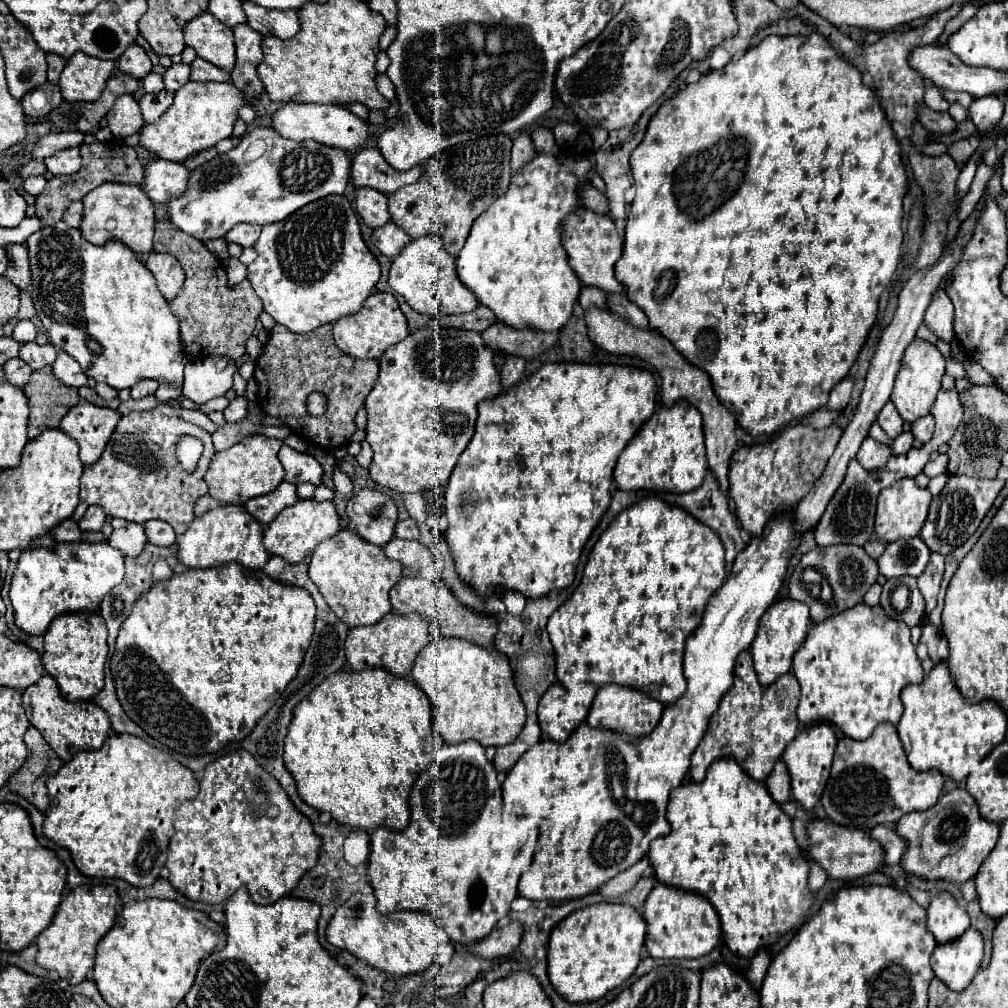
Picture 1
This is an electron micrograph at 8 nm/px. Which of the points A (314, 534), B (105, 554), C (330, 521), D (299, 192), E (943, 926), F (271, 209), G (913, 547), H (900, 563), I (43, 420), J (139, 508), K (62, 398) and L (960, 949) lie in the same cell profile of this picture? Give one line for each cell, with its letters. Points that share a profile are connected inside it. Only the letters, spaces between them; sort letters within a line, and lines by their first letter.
A C
B
D F
E
G H
I K
J
L

